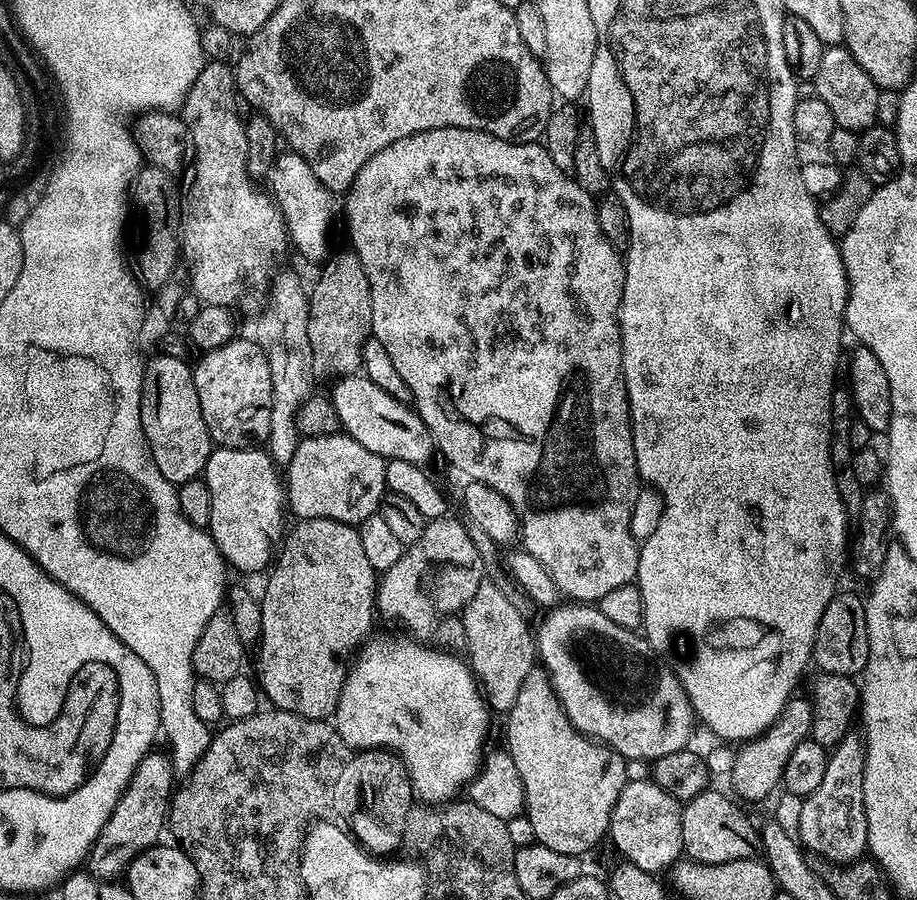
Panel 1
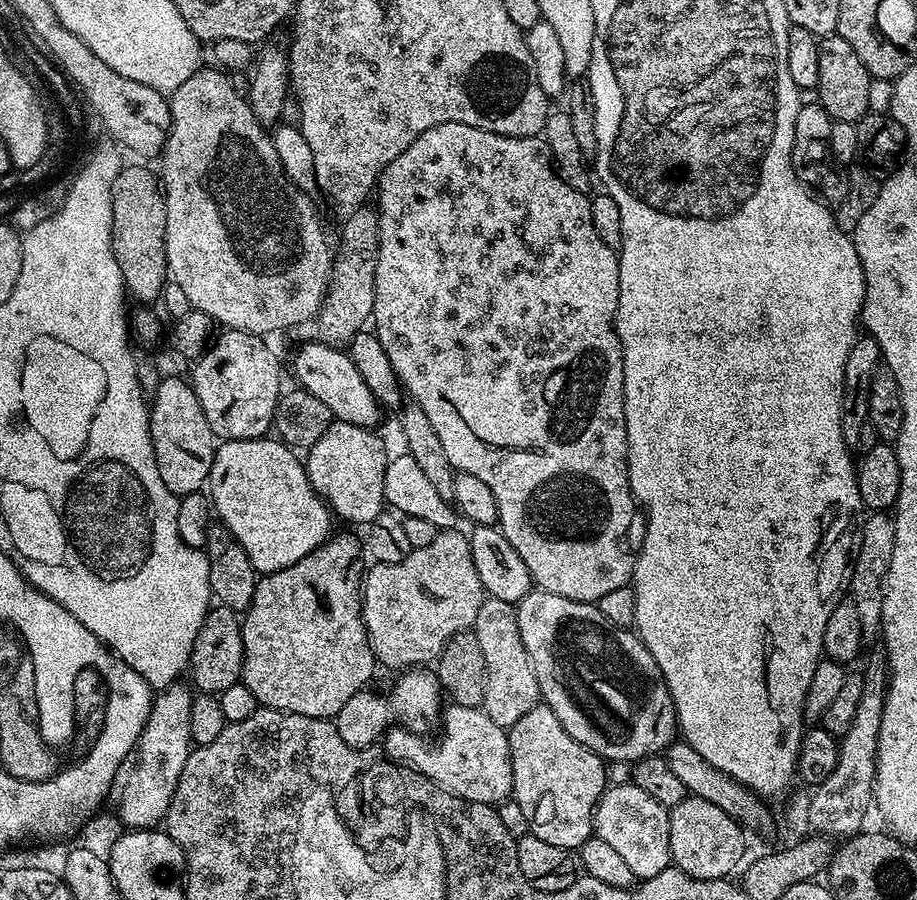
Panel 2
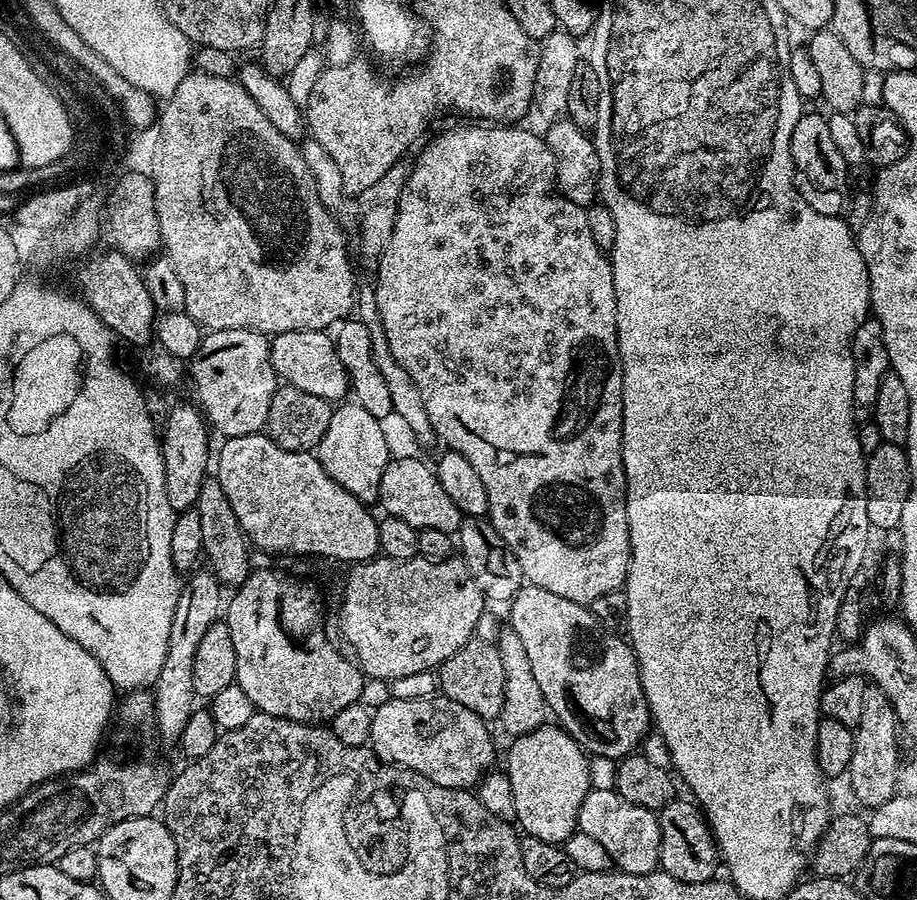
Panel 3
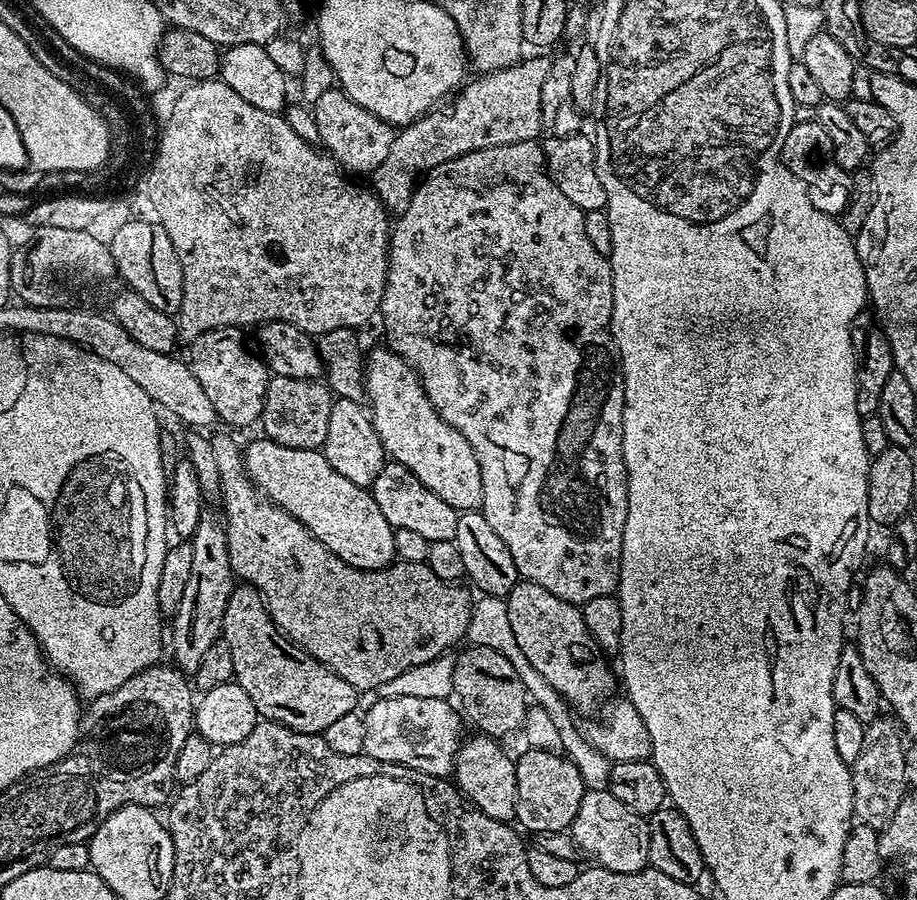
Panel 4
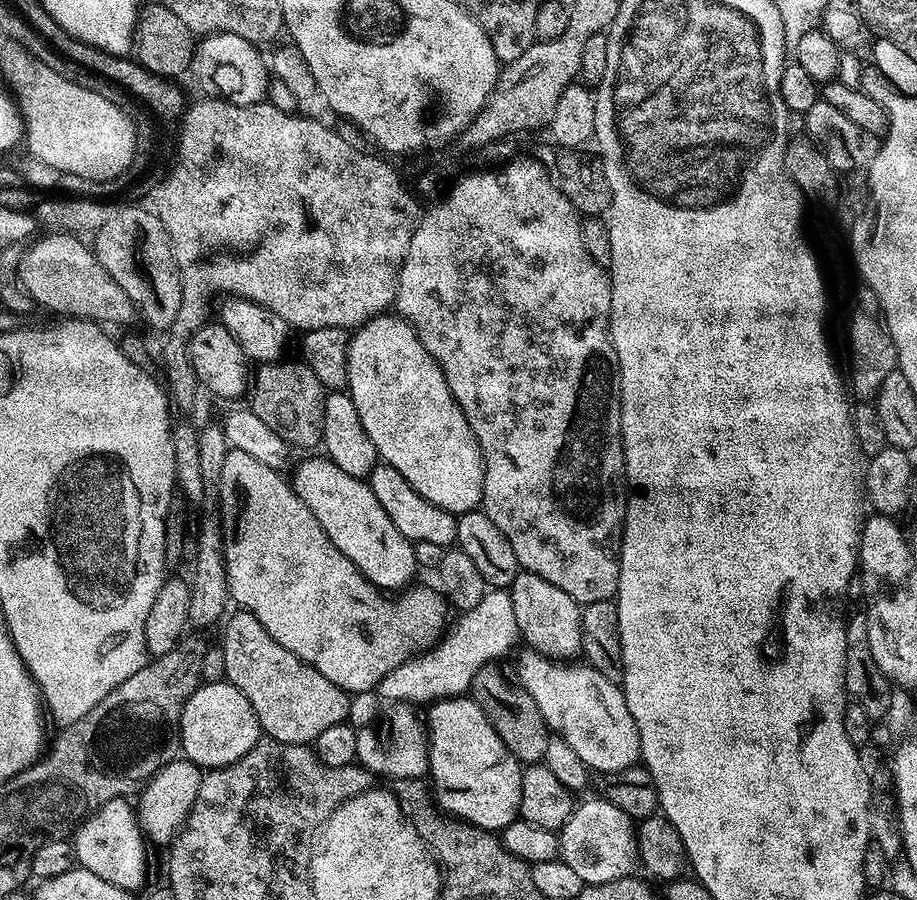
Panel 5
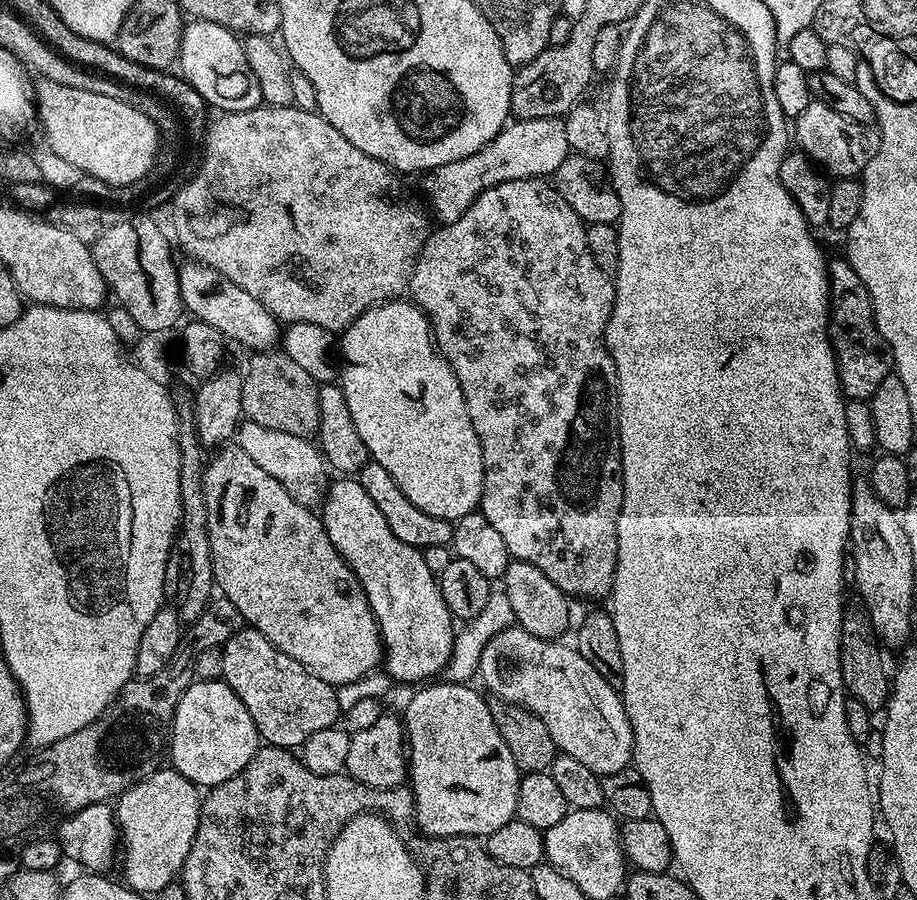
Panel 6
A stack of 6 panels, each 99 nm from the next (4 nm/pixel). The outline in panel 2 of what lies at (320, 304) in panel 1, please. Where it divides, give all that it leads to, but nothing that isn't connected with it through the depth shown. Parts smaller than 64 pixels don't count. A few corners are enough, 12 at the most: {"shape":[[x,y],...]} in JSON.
{"shape":[[353,209],[336,246],[317,341],[346,346],[371,319],[379,216]]}

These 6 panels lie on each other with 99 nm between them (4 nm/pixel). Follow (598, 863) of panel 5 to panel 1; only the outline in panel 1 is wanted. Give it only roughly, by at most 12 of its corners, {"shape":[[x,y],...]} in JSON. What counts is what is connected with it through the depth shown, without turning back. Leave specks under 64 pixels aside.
{"shape":[[651,778],[618,794],[608,836],[653,874],[684,850],[681,801]]}

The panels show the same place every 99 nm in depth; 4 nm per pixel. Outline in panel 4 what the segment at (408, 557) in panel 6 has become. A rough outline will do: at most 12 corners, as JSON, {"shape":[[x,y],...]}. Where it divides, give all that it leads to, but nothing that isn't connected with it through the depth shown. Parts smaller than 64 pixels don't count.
{"shape":[[267,438],[243,449],[248,477],[342,562],[396,560],[368,488],[315,448]]}

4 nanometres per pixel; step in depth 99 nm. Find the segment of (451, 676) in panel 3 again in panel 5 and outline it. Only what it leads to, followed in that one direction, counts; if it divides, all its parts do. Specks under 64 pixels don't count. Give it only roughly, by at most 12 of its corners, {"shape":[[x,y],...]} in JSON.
{"shape":[[495,663],[471,699],[525,765],[543,761],[550,729],[534,698]]}

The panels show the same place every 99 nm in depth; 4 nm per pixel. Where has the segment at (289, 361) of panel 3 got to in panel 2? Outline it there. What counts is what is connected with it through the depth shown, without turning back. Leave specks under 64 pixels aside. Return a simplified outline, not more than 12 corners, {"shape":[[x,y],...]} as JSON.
{"shape":[[304,344],[295,383],[333,417],[371,429],[378,405],[339,347]]}

